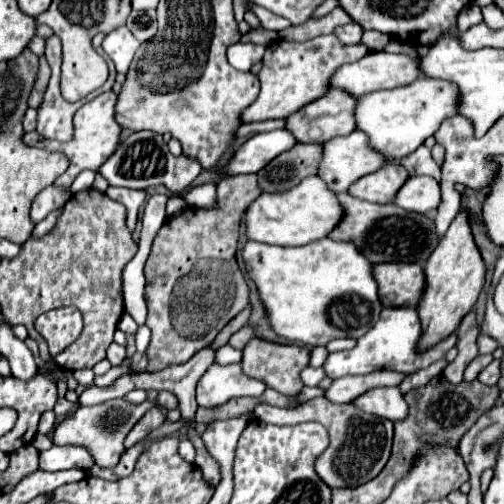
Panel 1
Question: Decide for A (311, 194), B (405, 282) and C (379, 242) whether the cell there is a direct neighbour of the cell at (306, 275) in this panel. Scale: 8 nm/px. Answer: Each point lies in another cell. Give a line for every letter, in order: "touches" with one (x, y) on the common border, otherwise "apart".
A: touches (287, 246)
B: touches (377, 286)
C: touches (355, 246)

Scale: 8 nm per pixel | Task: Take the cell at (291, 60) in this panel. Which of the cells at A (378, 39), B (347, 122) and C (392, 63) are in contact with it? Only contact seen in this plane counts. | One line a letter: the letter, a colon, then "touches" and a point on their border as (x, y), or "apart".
A: touches (366, 45)
B: touches (307, 103)
C: touches (346, 64)

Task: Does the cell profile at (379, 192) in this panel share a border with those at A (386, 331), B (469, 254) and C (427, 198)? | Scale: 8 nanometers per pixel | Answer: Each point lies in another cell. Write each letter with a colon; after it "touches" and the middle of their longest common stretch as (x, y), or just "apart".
A: apart
B: apart
C: touches (400, 188)

